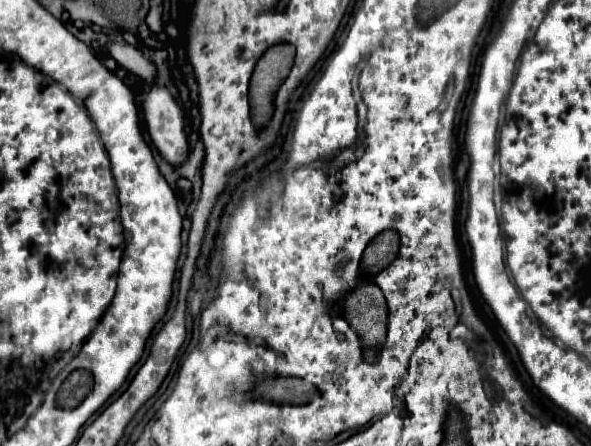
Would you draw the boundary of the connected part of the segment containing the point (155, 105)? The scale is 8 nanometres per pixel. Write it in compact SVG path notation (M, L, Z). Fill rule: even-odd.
M151 86L143 100L143 114L151 142L161 156L175 166L187 160L187 138L183 132L183 114L165 86Z

